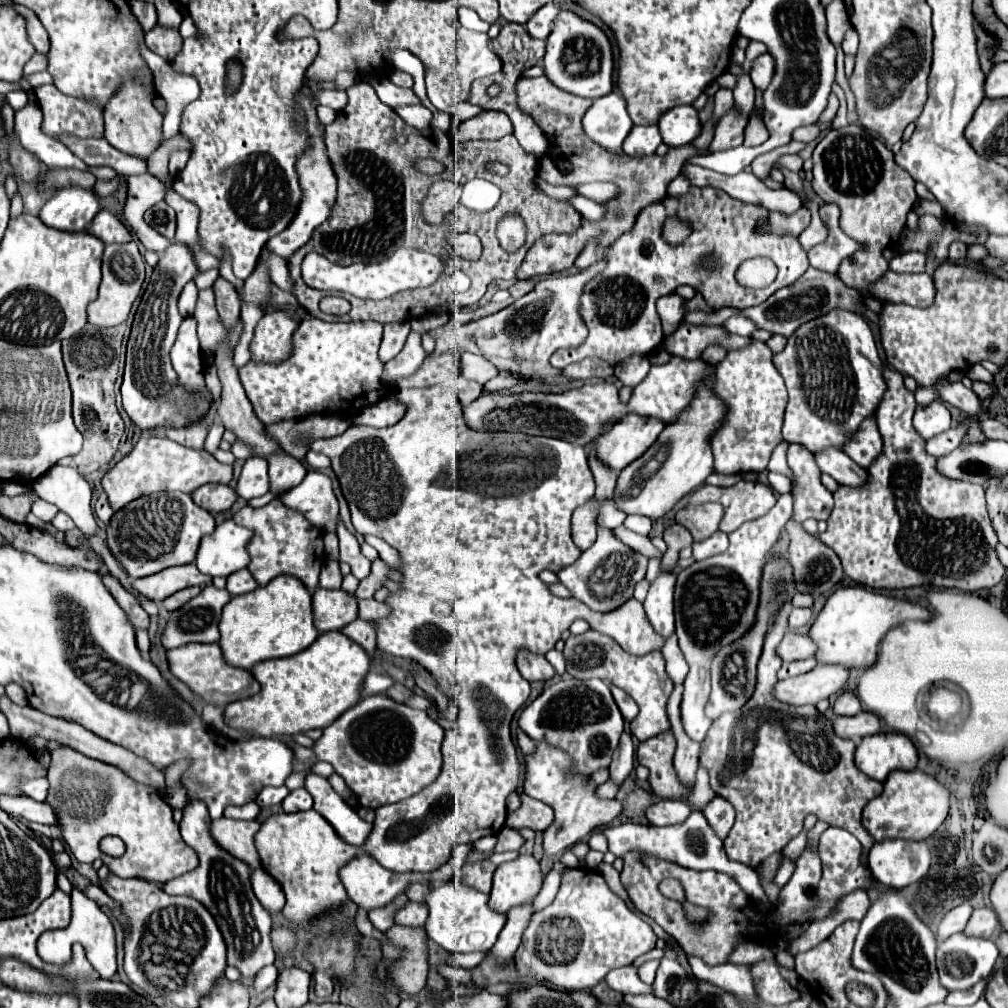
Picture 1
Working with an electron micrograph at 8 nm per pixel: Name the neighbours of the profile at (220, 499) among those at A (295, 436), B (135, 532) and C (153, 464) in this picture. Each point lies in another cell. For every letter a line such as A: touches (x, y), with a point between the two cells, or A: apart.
A: apart
B: touches (199, 505)
C: touches (208, 483)

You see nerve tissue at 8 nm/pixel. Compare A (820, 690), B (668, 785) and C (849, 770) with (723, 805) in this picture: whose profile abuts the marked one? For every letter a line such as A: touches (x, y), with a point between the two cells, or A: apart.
A: apart
B: apart
C: touches (734, 810)

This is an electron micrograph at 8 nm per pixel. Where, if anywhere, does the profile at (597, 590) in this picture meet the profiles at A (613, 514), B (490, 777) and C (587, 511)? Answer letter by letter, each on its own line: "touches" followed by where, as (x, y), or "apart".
A: touches (605, 527)
B: touches (597, 610)
C: touches (593, 542)

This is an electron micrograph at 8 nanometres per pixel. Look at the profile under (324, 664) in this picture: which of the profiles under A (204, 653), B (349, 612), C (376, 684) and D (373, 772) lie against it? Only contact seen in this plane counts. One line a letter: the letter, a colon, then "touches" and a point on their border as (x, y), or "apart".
A: touches (250, 695)
B: touches (329, 631)
C: touches (363, 682)
D: touches (342, 713)

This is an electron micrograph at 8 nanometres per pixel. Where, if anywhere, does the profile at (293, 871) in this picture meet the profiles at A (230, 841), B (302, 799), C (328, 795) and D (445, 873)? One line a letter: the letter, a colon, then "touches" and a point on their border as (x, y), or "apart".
A: touches (255, 846)
B: touches (298, 811)
C: touches (333, 829)
D: touches (340, 877)

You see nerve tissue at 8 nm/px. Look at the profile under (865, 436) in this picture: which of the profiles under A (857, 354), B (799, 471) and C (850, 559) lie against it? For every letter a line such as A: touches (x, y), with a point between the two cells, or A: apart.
A: touches (856, 430)
B: apart
C: touches (881, 442)

